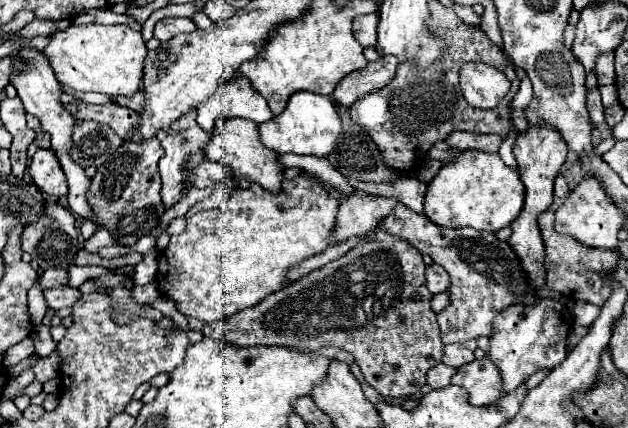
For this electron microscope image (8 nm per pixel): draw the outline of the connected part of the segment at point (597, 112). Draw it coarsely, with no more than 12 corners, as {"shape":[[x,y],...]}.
{"shape":[[598,90],[588,92],[586,104],[594,126],[606,126]]}

